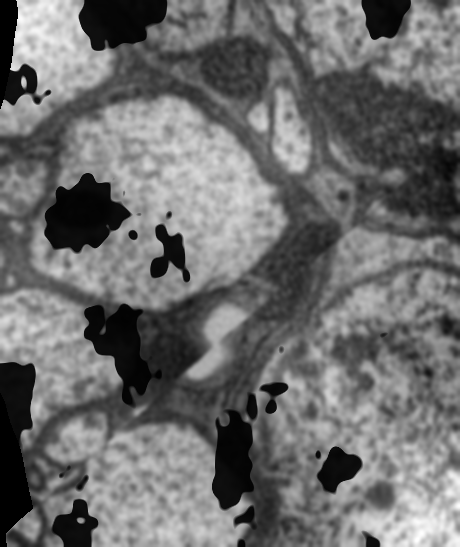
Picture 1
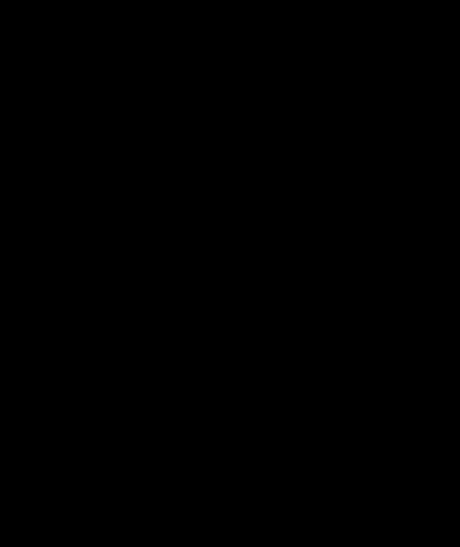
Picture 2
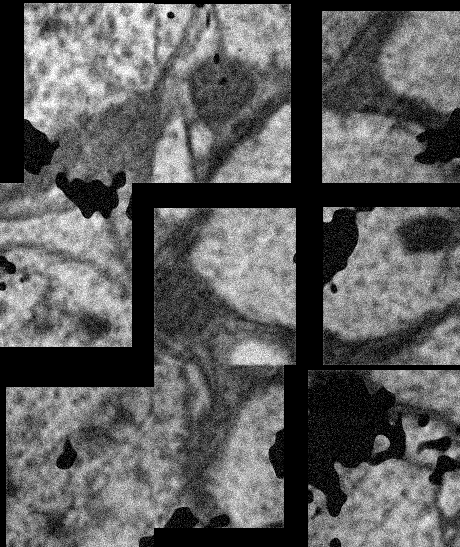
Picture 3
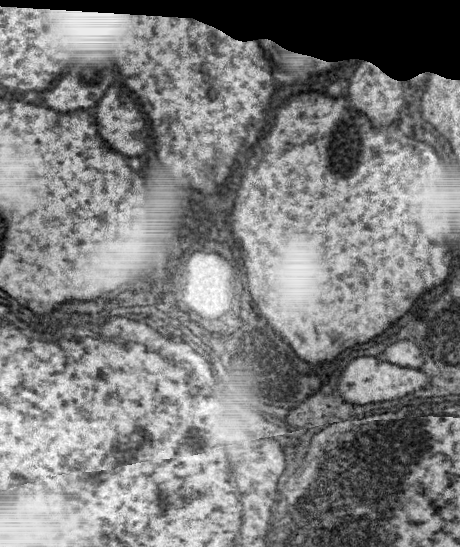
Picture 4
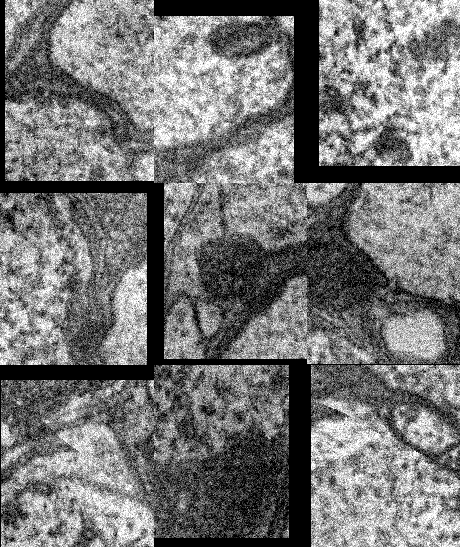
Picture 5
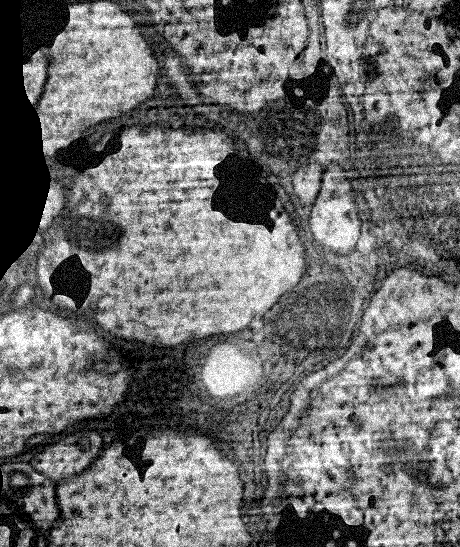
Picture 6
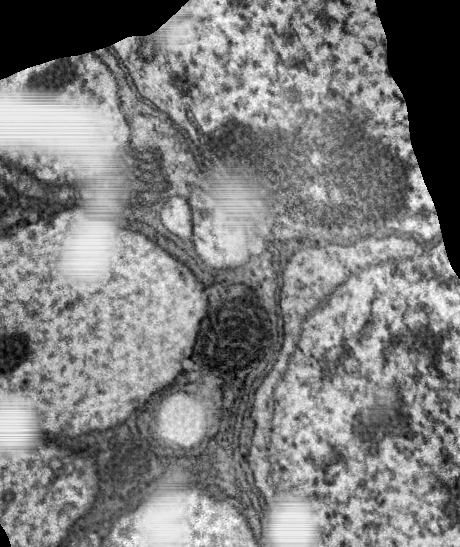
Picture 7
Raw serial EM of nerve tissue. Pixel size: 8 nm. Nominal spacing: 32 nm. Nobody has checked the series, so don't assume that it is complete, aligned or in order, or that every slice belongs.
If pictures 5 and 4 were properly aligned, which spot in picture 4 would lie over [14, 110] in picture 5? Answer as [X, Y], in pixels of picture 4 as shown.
[435, 236]

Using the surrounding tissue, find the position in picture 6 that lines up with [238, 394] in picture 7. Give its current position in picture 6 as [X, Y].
[286, 371]

